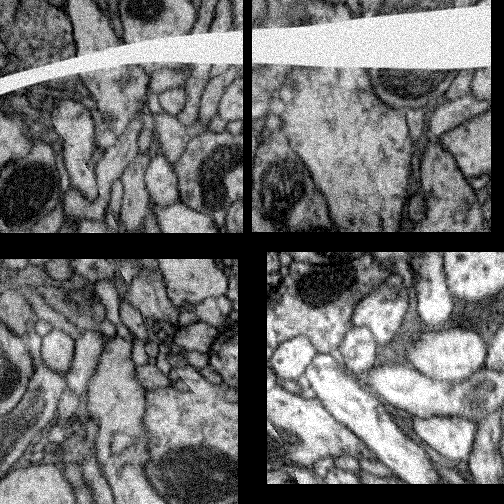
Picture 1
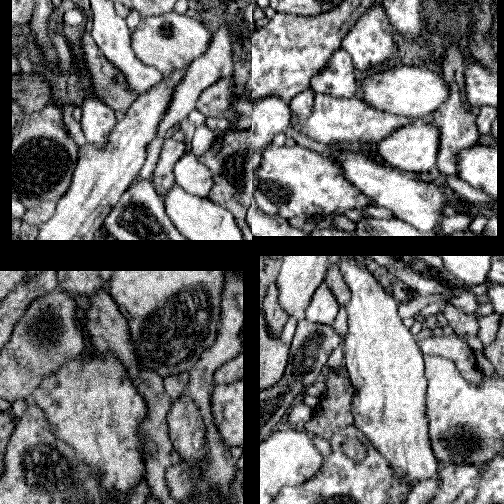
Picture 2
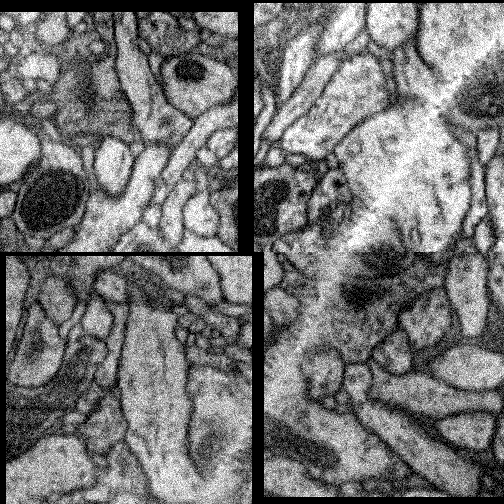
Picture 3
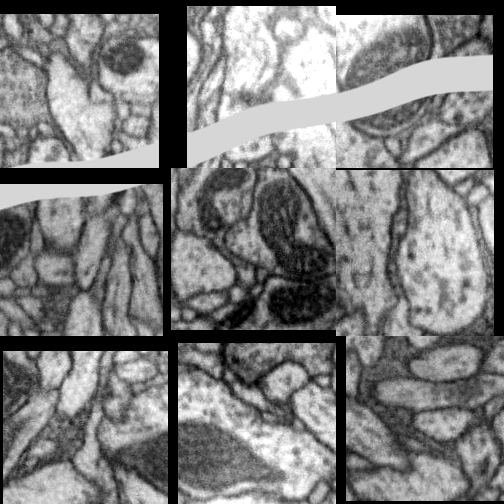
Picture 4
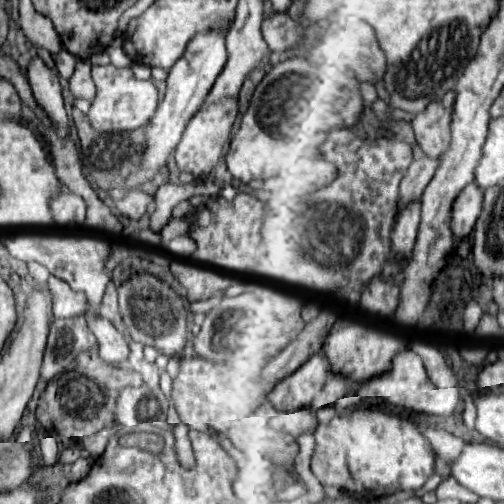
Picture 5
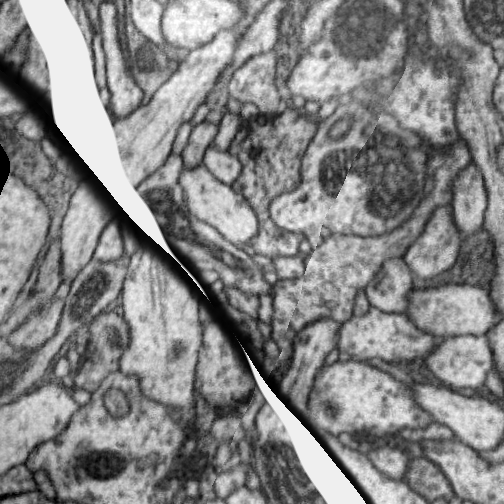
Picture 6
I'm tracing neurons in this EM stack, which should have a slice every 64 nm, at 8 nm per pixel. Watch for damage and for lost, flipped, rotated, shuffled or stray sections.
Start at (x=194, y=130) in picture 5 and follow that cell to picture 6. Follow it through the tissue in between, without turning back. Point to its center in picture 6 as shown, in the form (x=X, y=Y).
(x=253, y=82)

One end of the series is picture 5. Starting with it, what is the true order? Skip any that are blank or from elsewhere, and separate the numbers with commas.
5, 6, 2, 3, 1, 4

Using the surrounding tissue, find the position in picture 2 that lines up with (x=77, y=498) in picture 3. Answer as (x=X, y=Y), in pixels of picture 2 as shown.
(x=313, y=491)

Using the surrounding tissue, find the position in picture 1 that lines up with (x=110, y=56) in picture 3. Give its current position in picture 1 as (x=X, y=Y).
(x=59, y=0)

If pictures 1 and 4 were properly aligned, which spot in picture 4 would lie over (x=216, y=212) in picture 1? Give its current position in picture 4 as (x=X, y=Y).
(x=211, y=231)

